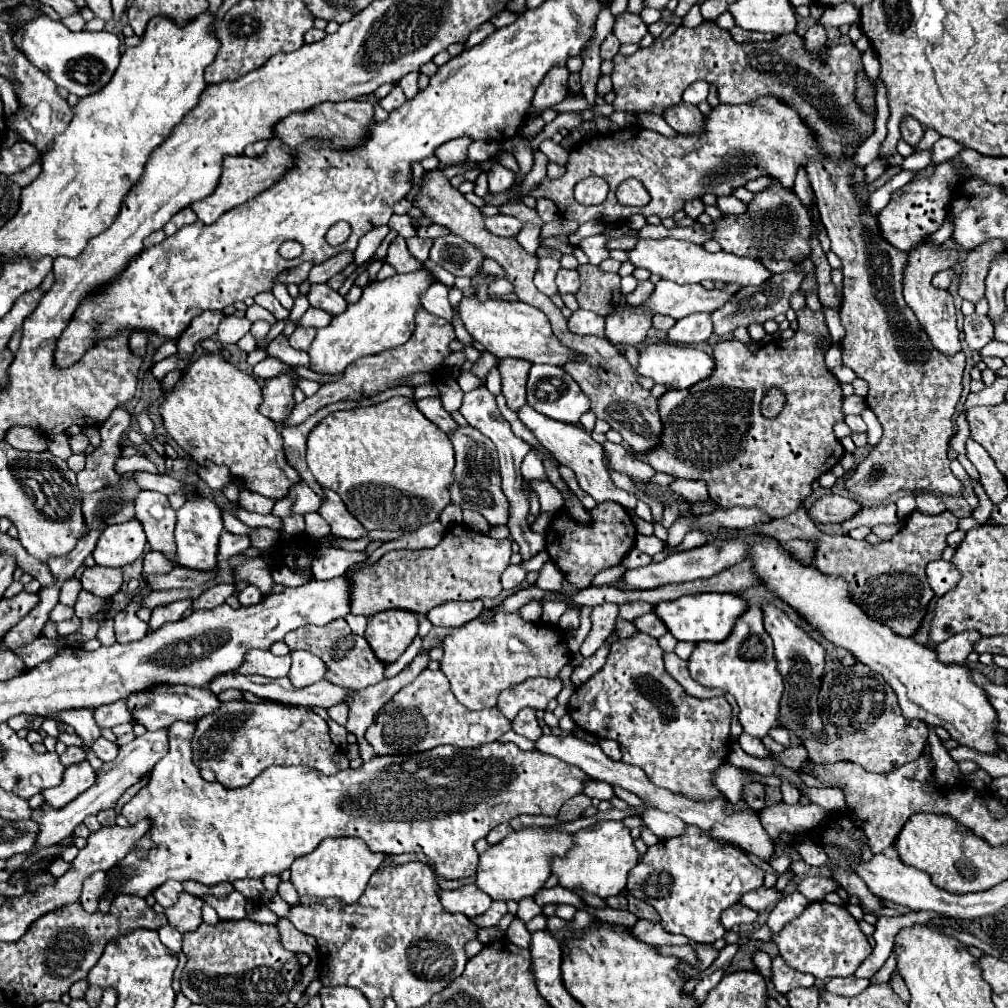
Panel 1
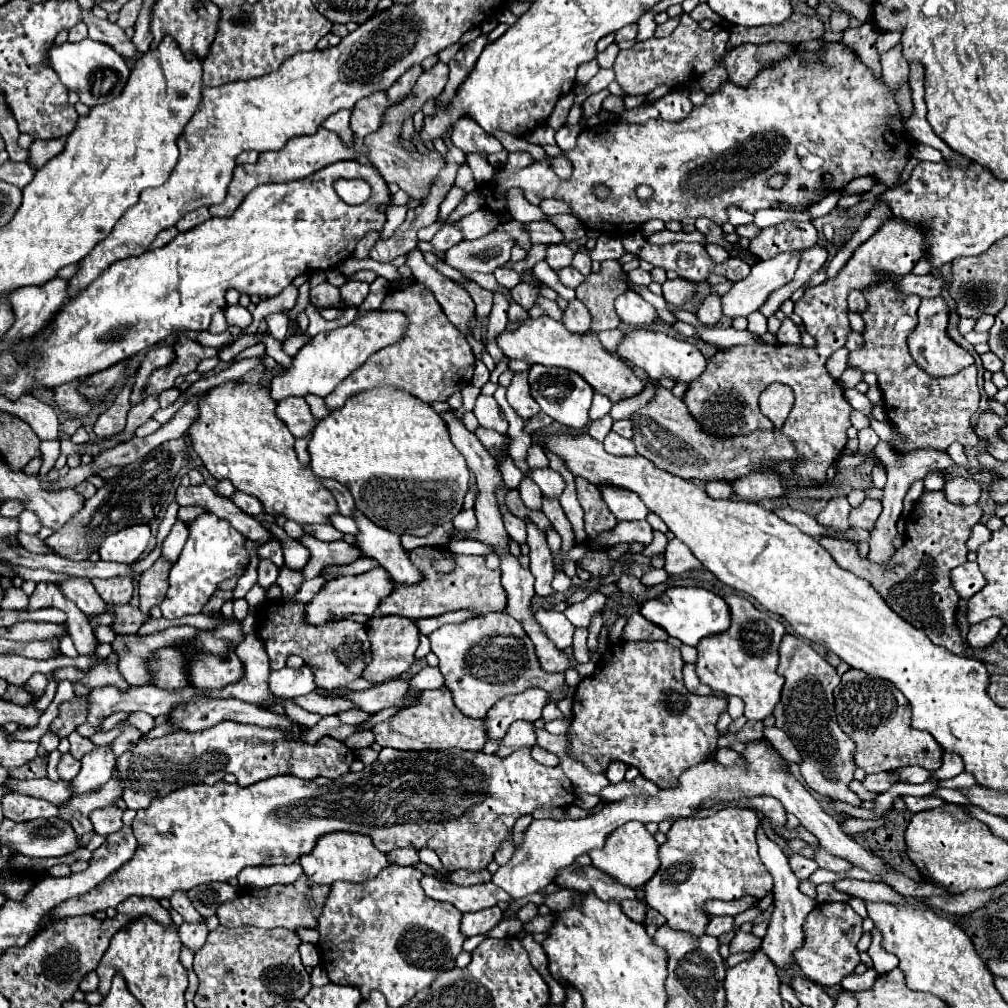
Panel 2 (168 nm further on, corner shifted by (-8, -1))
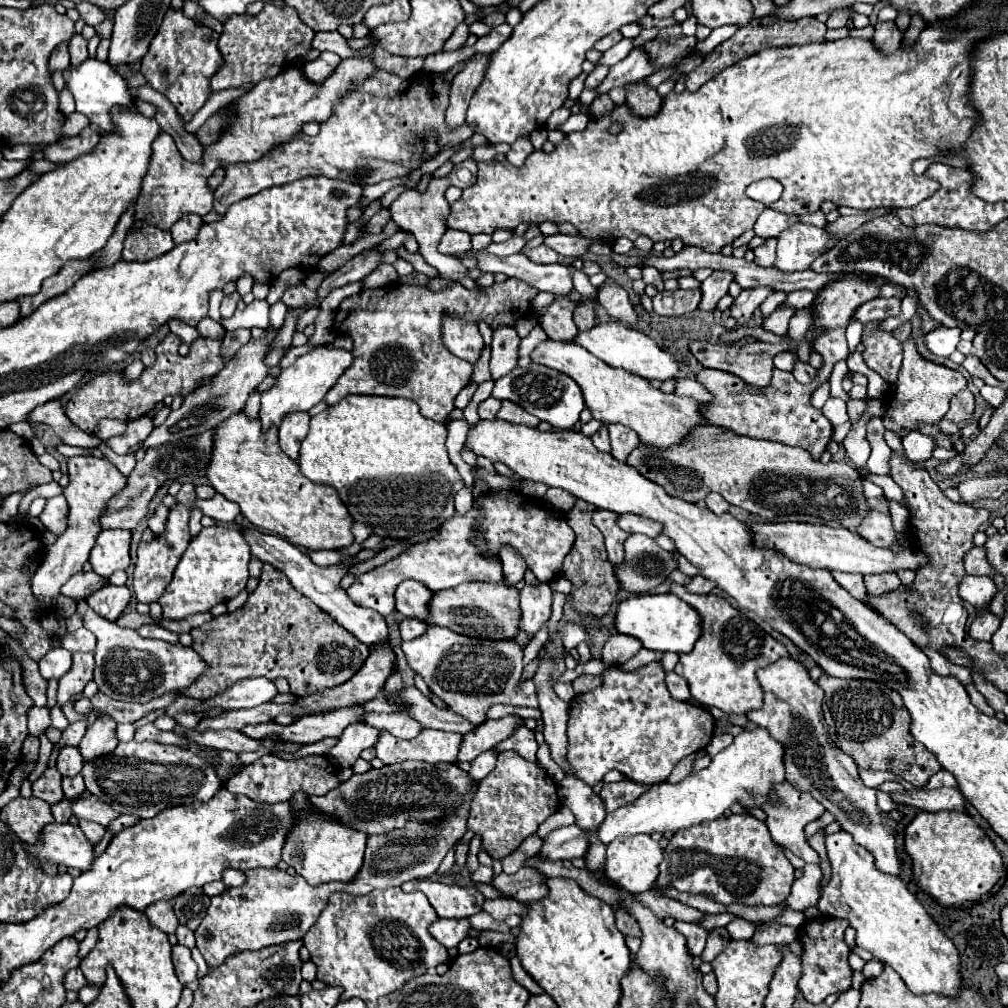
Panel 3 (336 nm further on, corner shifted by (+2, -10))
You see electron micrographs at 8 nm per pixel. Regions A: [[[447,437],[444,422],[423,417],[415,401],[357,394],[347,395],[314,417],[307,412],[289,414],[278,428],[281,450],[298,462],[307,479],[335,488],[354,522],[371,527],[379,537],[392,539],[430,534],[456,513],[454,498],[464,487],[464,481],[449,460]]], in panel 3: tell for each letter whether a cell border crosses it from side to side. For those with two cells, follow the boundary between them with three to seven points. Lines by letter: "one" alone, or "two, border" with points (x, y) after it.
A: two, border (310, 417), (308, 433), (300, 443), (298, 461)

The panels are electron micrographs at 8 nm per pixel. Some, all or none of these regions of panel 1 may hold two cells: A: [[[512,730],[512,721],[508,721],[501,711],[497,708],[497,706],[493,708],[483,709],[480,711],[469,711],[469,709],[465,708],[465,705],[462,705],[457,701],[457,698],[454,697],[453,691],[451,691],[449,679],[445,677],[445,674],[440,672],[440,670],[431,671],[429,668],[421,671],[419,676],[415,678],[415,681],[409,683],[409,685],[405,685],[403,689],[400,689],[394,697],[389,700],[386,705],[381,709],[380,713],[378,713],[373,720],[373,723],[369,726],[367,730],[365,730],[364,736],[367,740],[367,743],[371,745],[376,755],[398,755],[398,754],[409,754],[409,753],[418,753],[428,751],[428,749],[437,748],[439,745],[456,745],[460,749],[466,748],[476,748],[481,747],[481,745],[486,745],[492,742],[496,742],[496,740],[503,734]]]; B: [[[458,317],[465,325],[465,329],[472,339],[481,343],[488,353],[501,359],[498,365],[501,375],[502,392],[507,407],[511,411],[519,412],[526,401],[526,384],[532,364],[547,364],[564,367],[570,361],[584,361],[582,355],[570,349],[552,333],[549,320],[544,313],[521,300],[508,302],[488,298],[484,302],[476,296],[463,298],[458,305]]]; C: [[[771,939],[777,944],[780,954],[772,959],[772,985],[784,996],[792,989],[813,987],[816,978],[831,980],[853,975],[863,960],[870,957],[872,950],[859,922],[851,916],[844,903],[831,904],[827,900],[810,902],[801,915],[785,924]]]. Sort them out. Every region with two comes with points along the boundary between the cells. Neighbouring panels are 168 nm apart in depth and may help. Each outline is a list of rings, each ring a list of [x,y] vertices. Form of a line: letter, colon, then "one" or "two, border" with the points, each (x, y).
A: one
B: two, border (501, 360), (510, 356), (522, 358), (531, 364)
C: two, border (780, 955), (792, 968), (811, 974), (815, 978)

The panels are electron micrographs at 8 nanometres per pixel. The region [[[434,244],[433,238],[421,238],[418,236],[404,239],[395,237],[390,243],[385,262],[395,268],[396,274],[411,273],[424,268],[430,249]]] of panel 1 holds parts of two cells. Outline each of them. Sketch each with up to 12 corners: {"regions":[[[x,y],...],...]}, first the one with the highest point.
{"regions":[[[397,236],[390,243],[385,262],[396,274],[424,268],[409,252],[406,240]],[[433,238],[406,239],[407,248],[424,263],[434,244]]]}

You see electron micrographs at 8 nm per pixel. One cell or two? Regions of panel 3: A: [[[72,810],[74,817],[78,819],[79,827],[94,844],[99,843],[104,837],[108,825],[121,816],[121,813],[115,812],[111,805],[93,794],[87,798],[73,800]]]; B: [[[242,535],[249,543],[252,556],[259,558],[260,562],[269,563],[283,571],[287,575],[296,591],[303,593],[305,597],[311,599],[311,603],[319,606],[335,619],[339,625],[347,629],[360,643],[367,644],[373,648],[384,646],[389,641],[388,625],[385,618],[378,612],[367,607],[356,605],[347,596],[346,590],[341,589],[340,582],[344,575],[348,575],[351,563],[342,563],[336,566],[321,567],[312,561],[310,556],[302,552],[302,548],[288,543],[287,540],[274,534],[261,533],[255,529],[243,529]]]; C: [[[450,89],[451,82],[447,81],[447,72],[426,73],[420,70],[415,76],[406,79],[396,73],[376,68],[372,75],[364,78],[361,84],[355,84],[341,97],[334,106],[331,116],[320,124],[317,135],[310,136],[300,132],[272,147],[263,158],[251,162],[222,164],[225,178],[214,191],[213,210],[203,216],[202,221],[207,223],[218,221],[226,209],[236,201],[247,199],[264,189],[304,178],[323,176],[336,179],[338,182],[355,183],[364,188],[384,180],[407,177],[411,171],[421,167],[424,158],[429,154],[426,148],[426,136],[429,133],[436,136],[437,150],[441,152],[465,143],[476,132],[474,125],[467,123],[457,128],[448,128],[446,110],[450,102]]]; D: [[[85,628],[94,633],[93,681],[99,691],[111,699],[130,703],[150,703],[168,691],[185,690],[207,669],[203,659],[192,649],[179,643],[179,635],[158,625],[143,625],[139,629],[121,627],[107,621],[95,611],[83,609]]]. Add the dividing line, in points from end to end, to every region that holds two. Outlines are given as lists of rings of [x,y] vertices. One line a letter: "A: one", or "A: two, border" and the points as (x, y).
A: two, border (78, 820), (80, 818), (87, 818), (106, 827)
B: one
C: one
D: two, border (136, 632), (143, 637), (178, 643)

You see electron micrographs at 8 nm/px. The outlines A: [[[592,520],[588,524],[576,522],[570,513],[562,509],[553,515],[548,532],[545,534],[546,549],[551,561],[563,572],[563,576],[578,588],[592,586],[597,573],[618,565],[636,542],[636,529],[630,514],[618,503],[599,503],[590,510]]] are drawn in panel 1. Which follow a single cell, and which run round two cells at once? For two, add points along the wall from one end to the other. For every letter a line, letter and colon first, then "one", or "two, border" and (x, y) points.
A: one

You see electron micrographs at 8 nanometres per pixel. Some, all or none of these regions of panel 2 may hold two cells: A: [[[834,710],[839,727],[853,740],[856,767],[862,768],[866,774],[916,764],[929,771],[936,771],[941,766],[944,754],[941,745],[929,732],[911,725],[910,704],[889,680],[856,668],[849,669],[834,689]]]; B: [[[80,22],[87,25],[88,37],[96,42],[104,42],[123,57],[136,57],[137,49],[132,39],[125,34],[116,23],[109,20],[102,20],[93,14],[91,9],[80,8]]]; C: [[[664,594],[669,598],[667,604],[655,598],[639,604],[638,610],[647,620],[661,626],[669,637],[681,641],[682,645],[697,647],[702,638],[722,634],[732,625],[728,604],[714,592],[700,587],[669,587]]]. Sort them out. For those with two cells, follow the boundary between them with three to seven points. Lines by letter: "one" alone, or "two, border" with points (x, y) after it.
A: one
B: one
C: one

